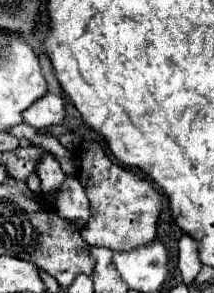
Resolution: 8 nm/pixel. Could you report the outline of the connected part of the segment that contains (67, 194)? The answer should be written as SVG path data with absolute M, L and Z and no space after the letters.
M68 176L66 182L62 184L62 190L56 192L56 210L62 218L68 220L82 220L88 222L90 220L90 202L86 198L86 192L82 188L82 184L78 182L78 178Z

